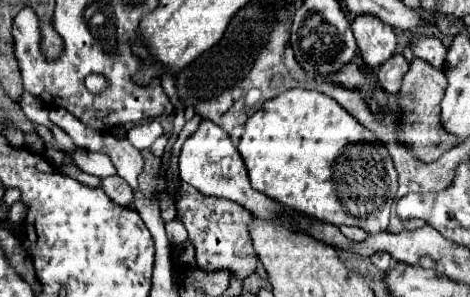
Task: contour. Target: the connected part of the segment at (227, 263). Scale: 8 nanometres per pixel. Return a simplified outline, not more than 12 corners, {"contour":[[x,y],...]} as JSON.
{"contour":[[182,183],[176,209],[198,269],[254,273],[252,213]]}

